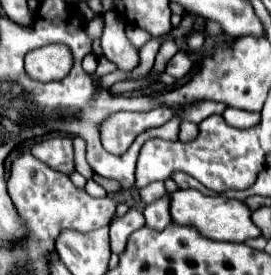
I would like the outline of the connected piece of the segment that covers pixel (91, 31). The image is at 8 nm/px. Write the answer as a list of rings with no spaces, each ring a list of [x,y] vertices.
[[[95,17],[85,25],[85,32],[91,40],[96,40],[101,37],[104,27],[103,17]]]

